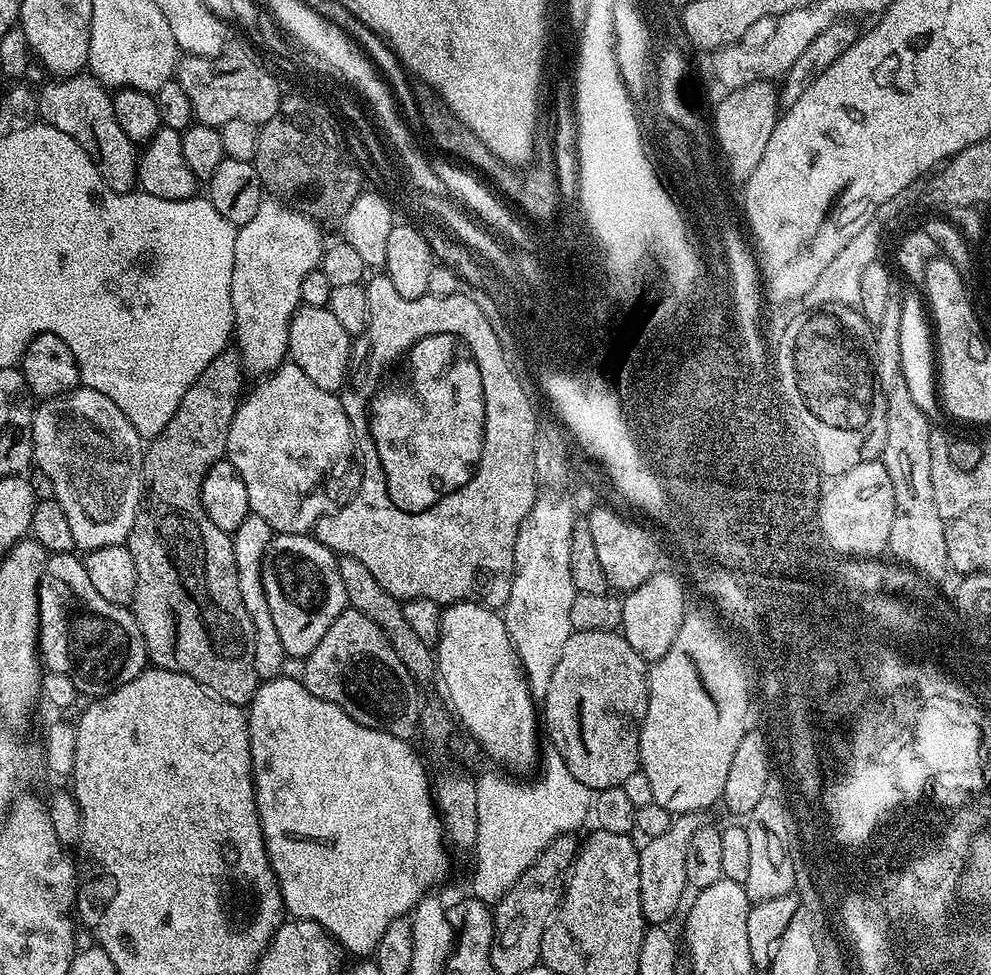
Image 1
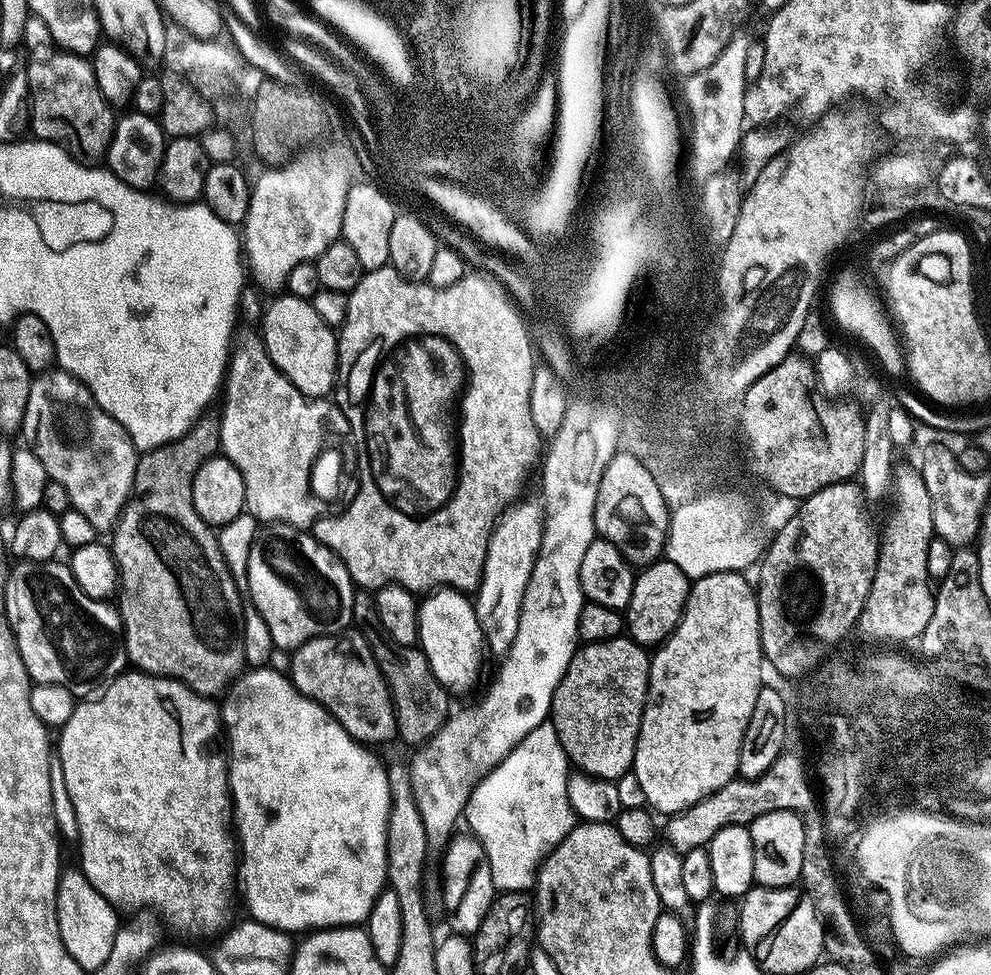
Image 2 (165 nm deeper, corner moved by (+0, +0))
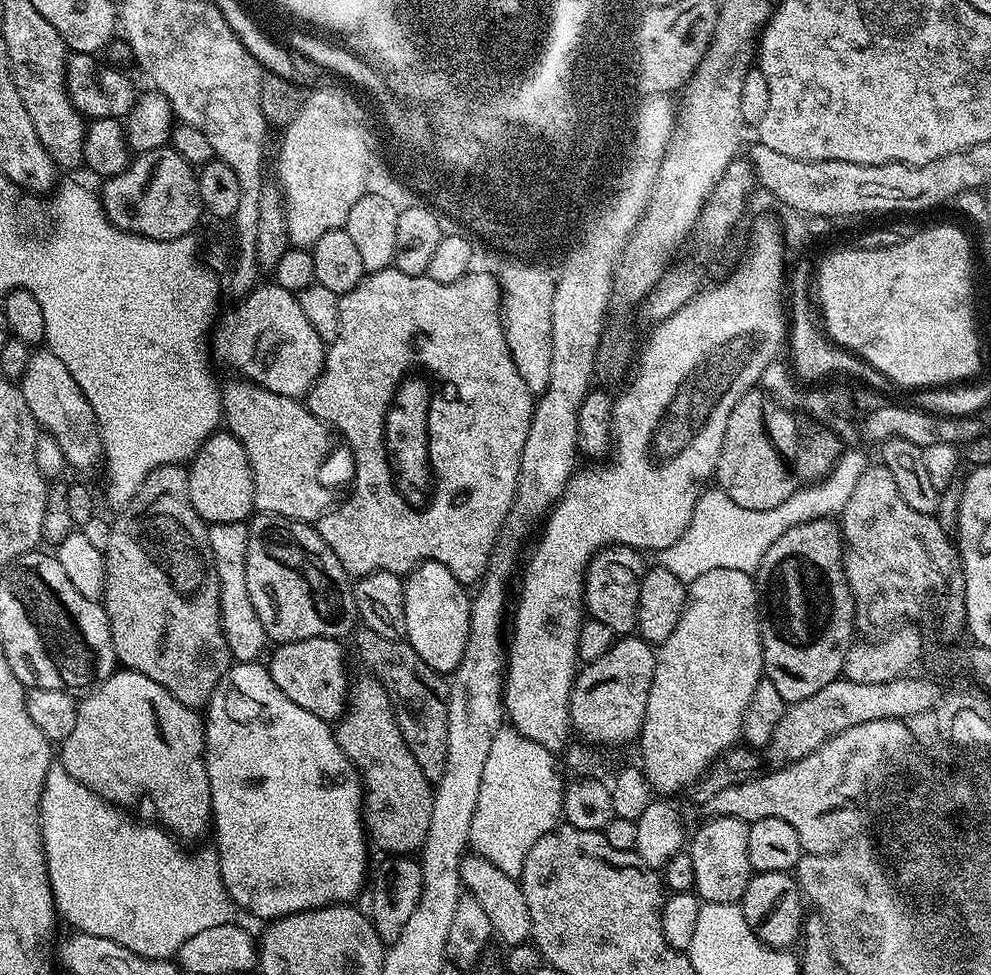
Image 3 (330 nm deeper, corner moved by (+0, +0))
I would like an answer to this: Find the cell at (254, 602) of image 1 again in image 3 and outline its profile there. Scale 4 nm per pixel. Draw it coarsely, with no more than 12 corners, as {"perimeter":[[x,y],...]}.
{"perimeter":[[245,521],[208,524],[220,621],[233,661],[266,645],[246,590]]}

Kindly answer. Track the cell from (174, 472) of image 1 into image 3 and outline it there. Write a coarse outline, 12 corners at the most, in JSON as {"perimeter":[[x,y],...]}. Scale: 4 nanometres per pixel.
{"perimeter":[[188,468],[111,521],[117,661],[203,709],[233,663]]}

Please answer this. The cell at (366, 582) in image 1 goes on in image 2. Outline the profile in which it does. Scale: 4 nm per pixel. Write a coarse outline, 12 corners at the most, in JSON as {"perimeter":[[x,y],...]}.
{"perimeter":[[373,593],[352,598],[396,711],[396,735],[428,743],[449,719],[442,687],[419,647],[401,648]]}

